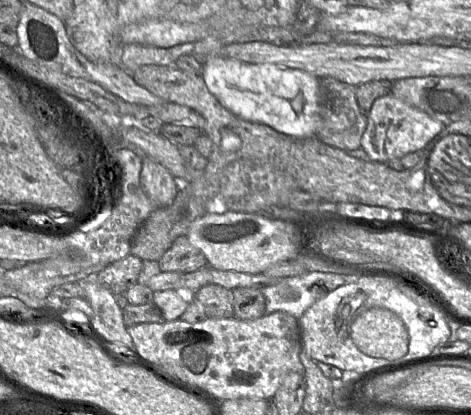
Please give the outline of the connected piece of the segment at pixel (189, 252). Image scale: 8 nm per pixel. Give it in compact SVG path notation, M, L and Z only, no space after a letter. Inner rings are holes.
M181 235L158 260L158 264L161 272L191 273L206 267L207 259L201 250L189 242L186 235Z

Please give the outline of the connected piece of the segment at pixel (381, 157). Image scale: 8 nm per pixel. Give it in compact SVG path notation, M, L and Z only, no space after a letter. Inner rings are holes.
M388 94L373 102L366 116L366 129L362 135L361 147L371 161L387 163L408 153L422 150L444 127L443 123L431 118L425 112Z

